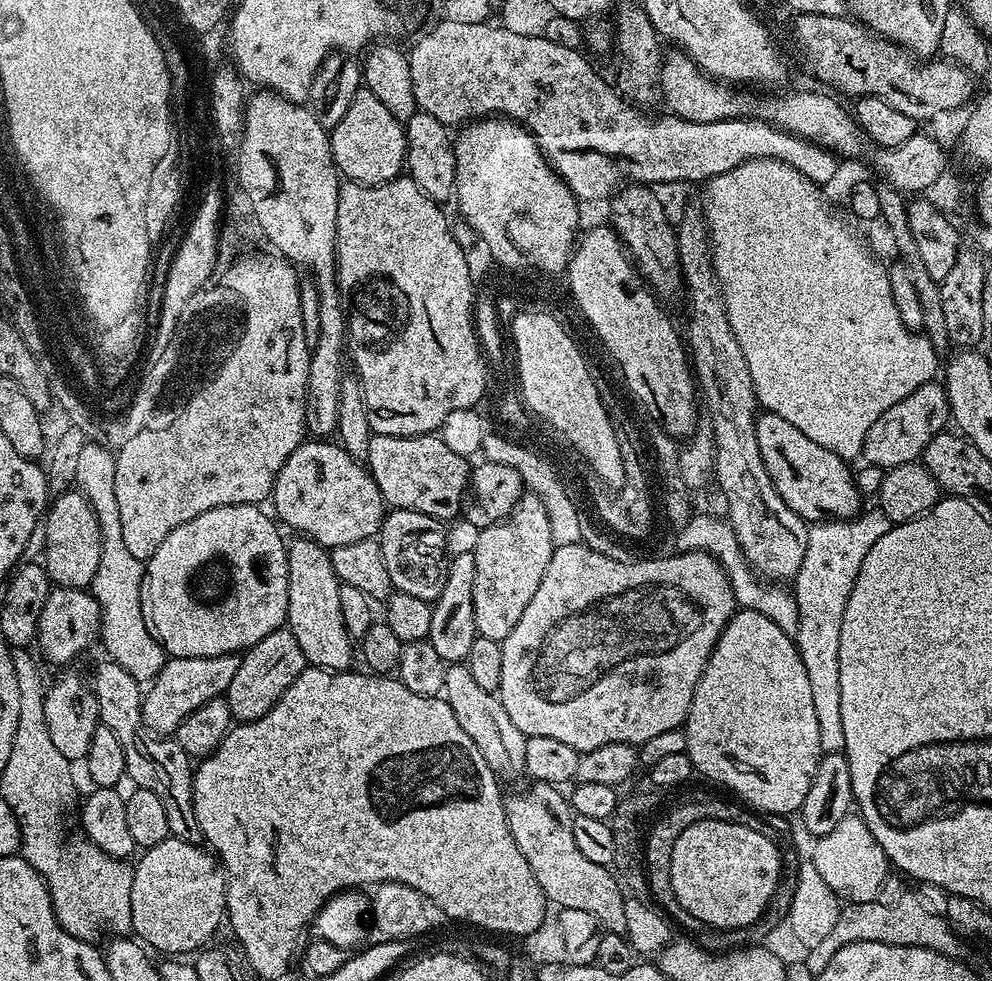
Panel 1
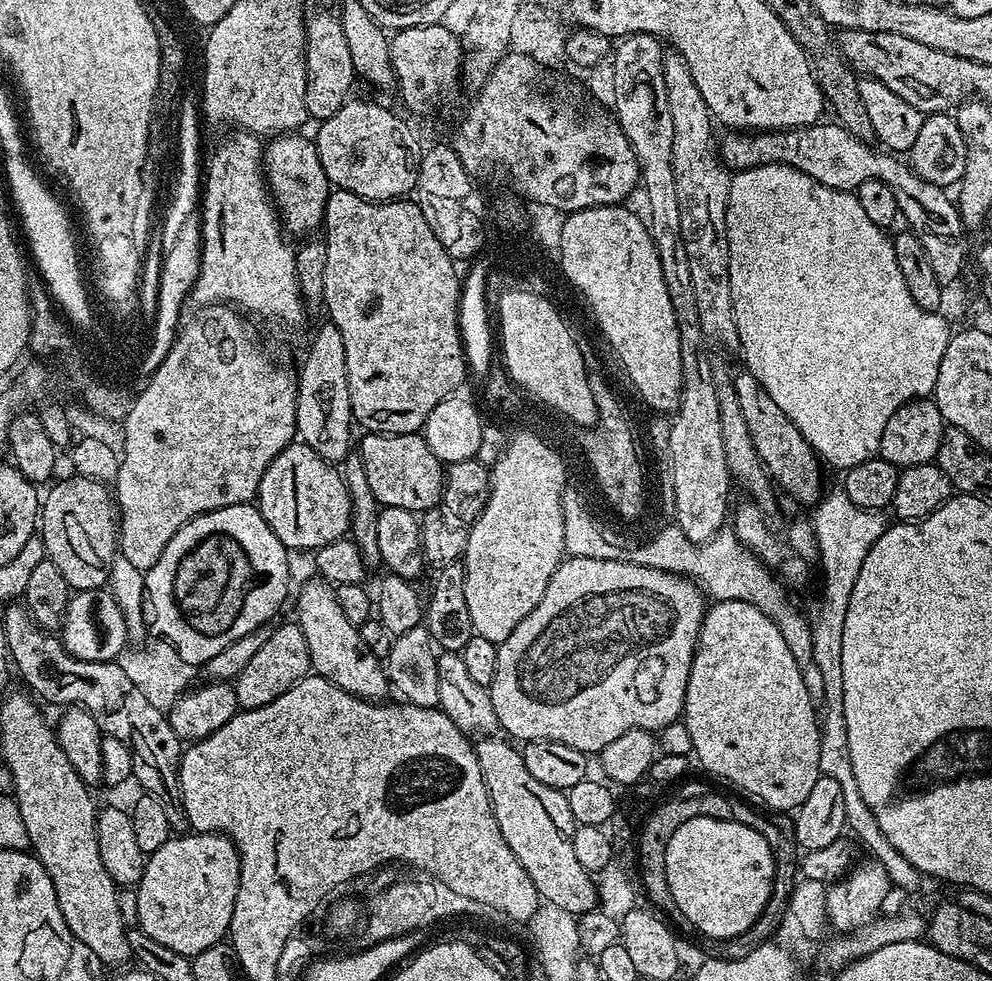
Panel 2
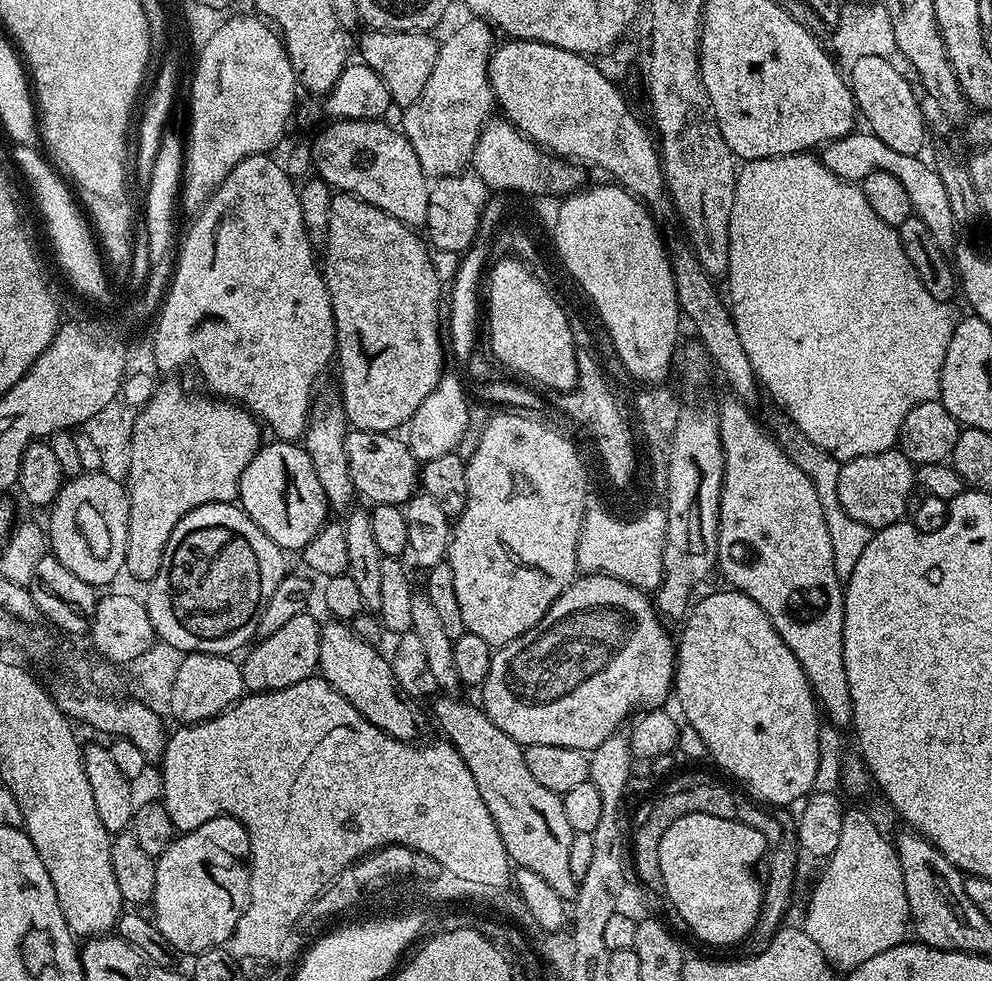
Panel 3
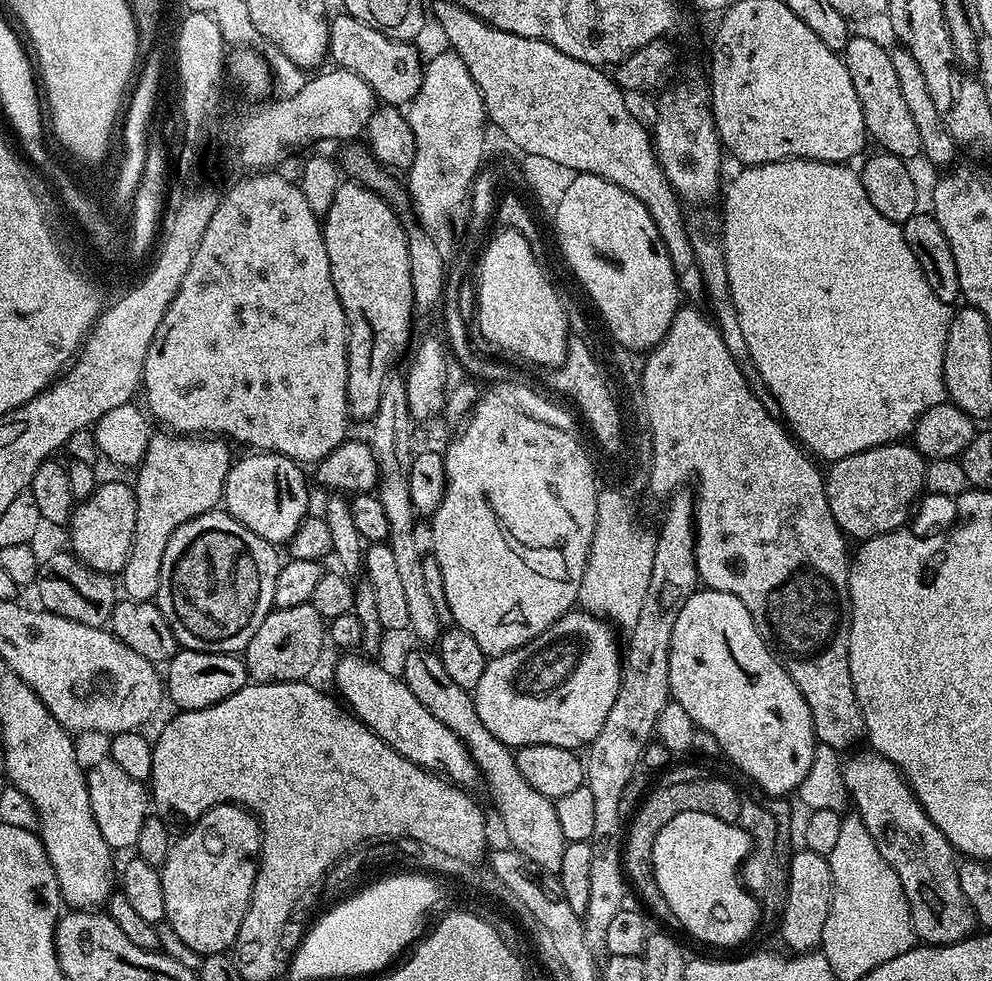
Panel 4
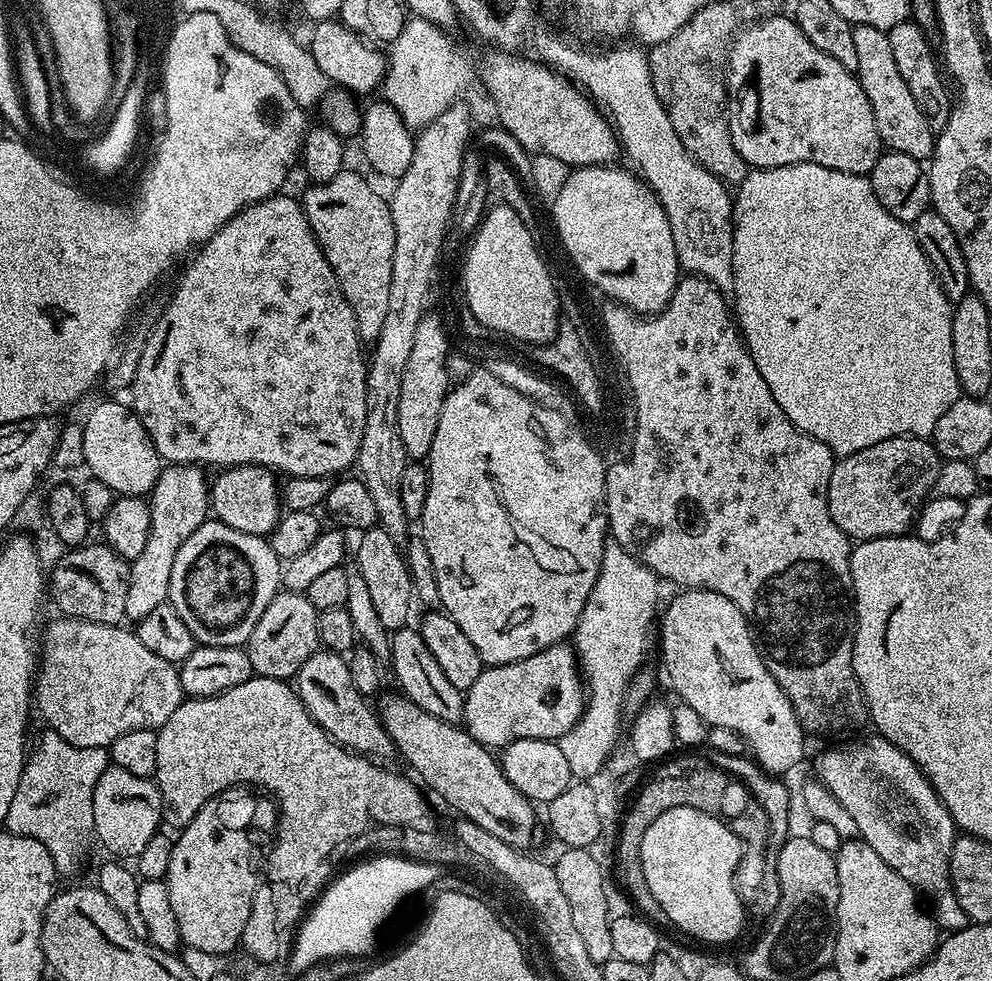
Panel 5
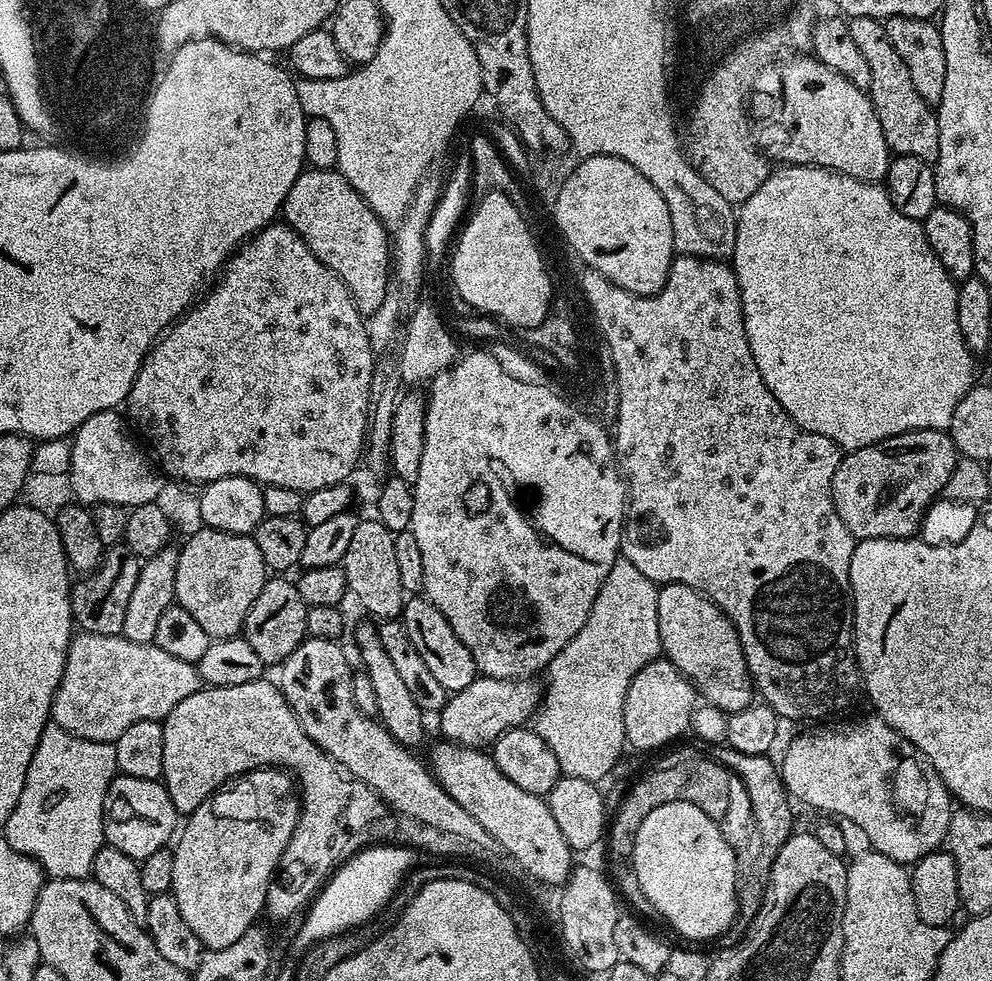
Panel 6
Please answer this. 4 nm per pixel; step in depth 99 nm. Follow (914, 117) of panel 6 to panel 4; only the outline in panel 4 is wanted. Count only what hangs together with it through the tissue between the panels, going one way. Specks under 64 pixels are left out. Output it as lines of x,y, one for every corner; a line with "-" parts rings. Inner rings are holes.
853,35
843,50
842,59
846,70
850,70
850,82
854,82
858,102
862,102
862,118
869,137
876,139
883,151
915,161
915,156
921,155
918,129
902,98
902,86
898,86
898,77
894,75
891,51
868,36

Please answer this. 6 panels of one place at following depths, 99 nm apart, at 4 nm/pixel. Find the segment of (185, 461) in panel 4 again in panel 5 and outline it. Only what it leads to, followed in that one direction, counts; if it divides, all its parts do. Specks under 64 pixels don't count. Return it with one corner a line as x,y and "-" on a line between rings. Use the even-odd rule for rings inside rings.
168,464
151,490
150,538
138,558
130,561
130,586
126,590
126,617
138,622
166,603
170,590
170,569
174,558
182,550
182,542
198,530
210,516
209,477
204,477
205,469
191,464

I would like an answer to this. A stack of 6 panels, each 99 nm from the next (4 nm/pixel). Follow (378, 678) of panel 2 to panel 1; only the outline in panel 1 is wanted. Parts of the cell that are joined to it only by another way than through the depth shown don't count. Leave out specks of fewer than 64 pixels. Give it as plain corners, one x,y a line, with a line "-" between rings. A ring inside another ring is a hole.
296,538
288,549
288,619
286,626
298,638
302,654
313,668
342,672
353,667
354,641
342,622
340,579
334,574
329,549
317,541

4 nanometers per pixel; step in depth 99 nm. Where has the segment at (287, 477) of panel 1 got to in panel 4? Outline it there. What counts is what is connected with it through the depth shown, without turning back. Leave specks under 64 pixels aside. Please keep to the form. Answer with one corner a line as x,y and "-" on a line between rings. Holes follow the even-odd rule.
252,452
233,463
227,474
223,505
236,521
273,546
287,543
301,525
310,508
303,467
286,455

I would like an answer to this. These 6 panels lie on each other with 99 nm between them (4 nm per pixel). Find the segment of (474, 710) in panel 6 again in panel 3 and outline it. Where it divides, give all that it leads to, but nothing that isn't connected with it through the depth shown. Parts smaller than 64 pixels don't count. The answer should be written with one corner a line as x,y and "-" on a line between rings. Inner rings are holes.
584,574
572,581
568,588
560,597
546,610
546,614
526,634
514,638
514,642
503,644
492,653
490,662
490,674
486,674
486,682
482,686
484,701
482,707
484,713
492,719
494,726
510,738
514,738
522,746
529,744
541,744
542,746
566,746
567,748
578,748
581,750
591,750
597,748
606,738
617,735
620,723
627,718
628,712
635,708
639,710
656,710
661,707
664,699
669,699
670,693
674,688
674,677
676,675
676,649
674,636
667,632
660,623
662,617
656,611
655,603
648,600
641,589
630,586
613,576
601,576
599,574

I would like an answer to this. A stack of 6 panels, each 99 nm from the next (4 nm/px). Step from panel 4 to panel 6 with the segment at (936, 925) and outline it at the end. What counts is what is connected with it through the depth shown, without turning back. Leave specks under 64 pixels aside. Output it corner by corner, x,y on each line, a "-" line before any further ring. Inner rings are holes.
875,714
852,720
849,724
836,724
833,728
816,726
813,732
804,732
788,744
784,757
779,757
780,777
793,801
801,800
820,812
833,812
833,817
850,818
870,837
872,851
905,866
912,866
923,856
937,851
944,844
954,811
952,795
938,778
934,766
918,746
906,742
898,730
886,726

